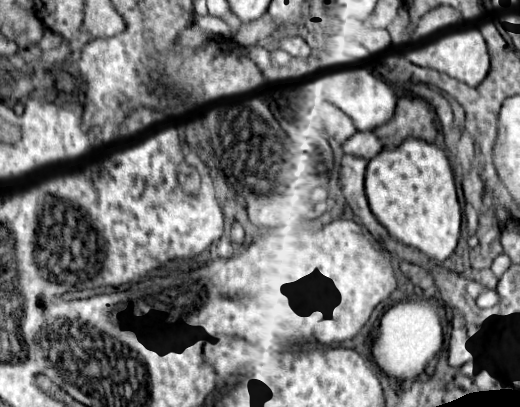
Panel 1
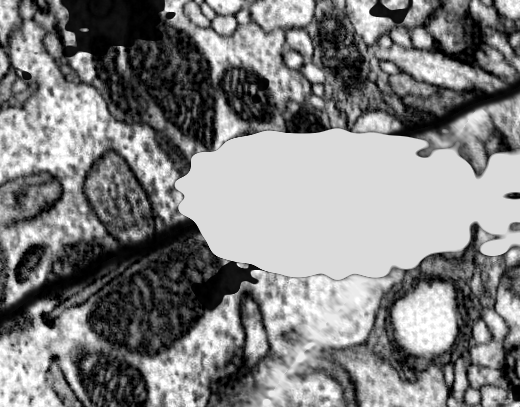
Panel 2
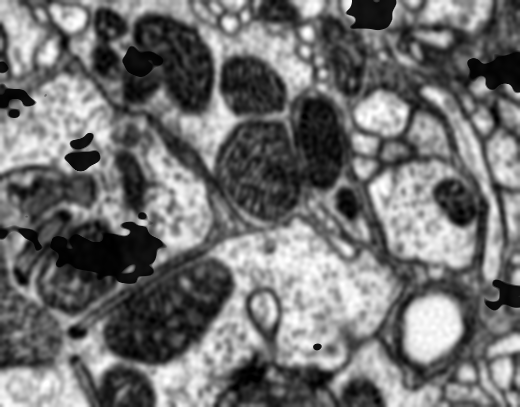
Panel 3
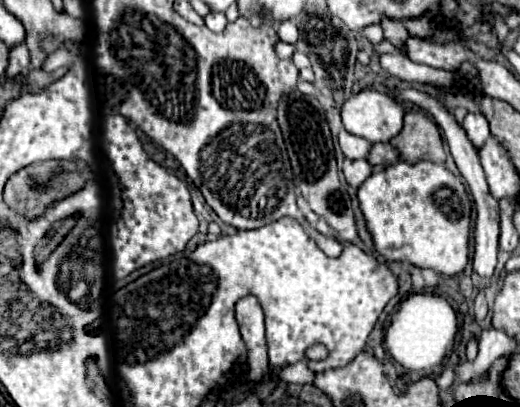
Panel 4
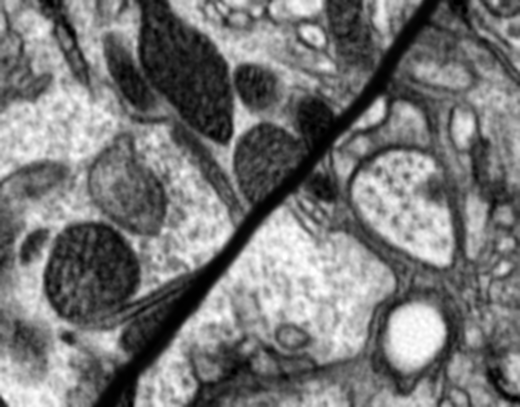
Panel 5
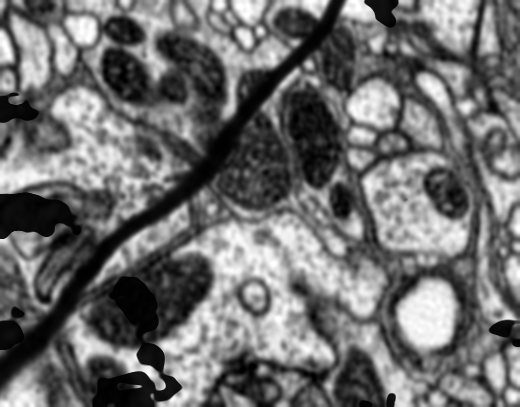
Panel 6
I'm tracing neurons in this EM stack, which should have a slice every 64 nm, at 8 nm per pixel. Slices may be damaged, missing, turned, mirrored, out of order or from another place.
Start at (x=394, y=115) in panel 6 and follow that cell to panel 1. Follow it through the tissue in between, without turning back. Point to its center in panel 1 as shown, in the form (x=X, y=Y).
(x=369, y=101)

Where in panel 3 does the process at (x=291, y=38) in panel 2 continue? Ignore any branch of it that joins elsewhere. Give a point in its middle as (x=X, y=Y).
(x=306, y=31)

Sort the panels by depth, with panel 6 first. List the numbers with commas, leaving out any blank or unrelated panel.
6, 3, 4, 2, 5, 1

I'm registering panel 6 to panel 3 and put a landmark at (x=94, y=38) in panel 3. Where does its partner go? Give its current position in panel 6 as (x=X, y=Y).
(x=105, y=47)

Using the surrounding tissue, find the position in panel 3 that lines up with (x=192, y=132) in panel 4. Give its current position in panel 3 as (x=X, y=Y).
(x=211, y=129)

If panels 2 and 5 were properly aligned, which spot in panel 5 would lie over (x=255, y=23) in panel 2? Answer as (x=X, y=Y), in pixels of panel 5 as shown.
(x=270, y=21)

